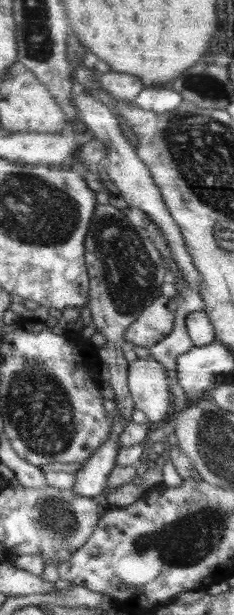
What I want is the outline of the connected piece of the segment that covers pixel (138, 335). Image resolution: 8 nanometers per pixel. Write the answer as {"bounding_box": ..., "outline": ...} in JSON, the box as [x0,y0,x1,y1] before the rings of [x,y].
{"bounding_box":[124,294,178,347],"outline":[[[160,294],[124,330],[125,341],[140,347],[156,345],[173,330],[177,307],[178,299]]]}

